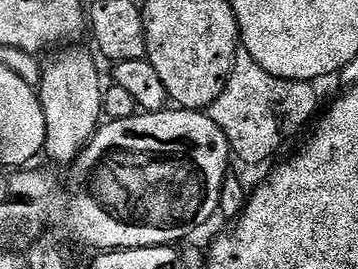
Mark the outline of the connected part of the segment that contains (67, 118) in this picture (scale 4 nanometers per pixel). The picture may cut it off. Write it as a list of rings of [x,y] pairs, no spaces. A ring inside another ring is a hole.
[[[81,45],[62,46],[54,54],[58,55],[46,65],[45,72],[41,75],[41,85],[39,84],[39,96],[46,121],[44,154],[65,165],[72,164],[81,154],[103,119],[103,82],[101,83],[101,75],[97,72],[98,60],[77,46]]]

